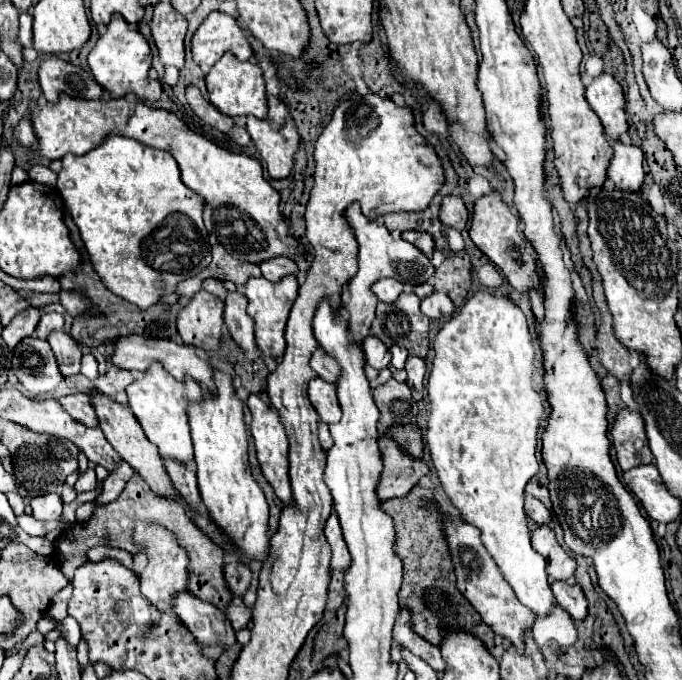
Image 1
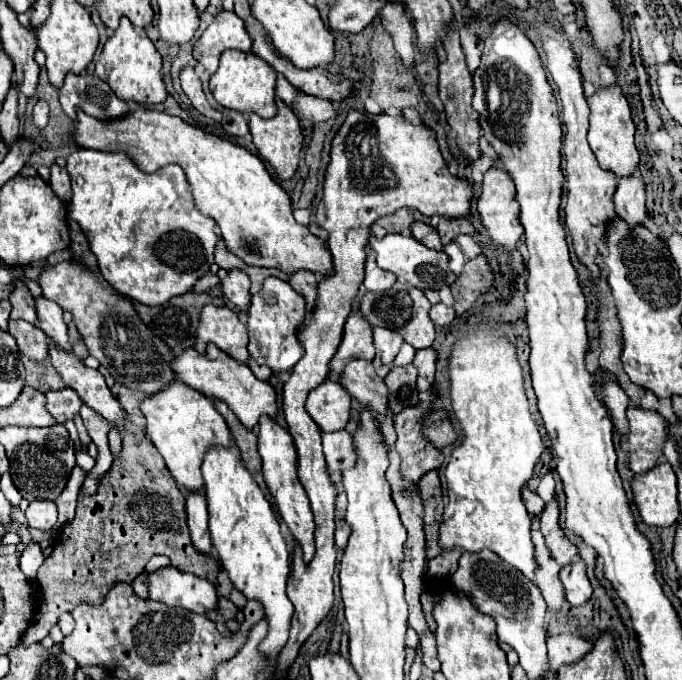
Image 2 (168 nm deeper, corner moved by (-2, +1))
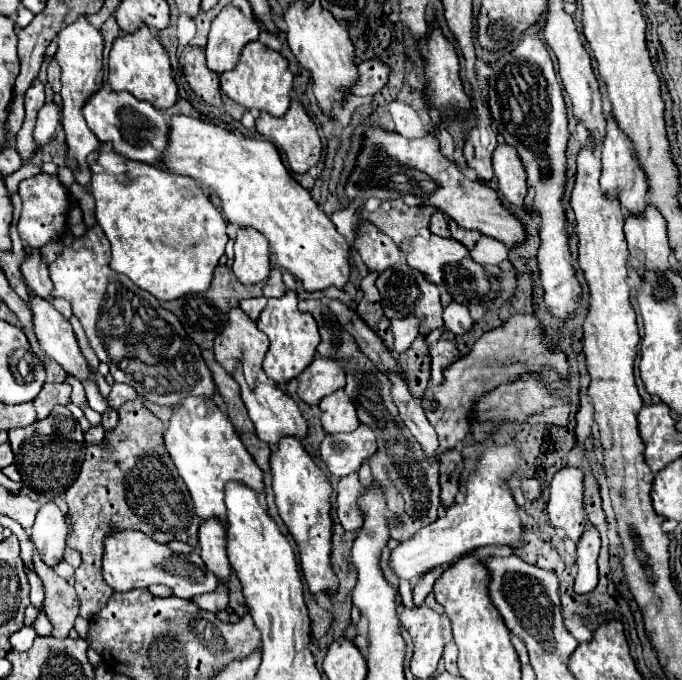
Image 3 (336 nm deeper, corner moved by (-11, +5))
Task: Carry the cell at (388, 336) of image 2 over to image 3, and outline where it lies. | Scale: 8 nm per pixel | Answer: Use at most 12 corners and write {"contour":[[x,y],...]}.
{"contour":[[414,316],[392,320],[394,352],[402,354],[418,336]]}

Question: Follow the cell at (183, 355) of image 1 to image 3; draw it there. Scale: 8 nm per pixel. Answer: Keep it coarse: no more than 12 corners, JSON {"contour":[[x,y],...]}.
{"contour":[[240,366],[234,380],[266,444],[304,438],[306,420],[276,384],[250,390]]}

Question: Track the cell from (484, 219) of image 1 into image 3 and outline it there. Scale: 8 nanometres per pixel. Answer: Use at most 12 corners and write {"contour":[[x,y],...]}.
{"contour":[[500,144],[492,162],[502,198],[522,206],[526,172],[518,152]]}

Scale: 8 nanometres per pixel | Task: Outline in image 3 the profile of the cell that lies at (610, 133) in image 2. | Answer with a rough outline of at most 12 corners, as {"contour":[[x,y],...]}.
{"contour":[[608,118],[600,186],[630,214],[646,206],[648,180],[632,142]]}

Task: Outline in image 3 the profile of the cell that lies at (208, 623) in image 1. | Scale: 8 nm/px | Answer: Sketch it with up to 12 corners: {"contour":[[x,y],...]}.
{"contour":[[110,530],[102,576],[114,592],[164,584],[194,598],[218,586],[198,552]]}

